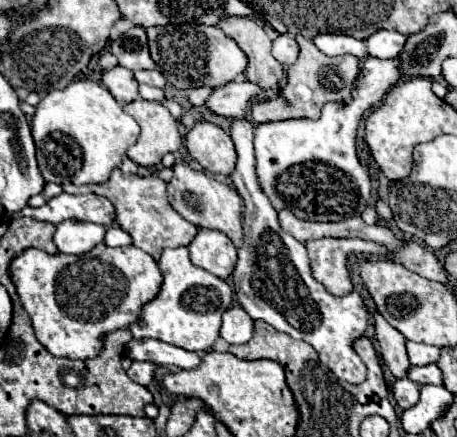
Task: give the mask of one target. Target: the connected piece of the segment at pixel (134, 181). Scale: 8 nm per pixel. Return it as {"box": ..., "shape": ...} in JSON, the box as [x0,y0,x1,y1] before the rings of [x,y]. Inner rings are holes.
{"box":[65,168,197,260],"shape":[[[119,168],[111,172],[111,178],[103,184],[85,184],[85,186],[73,186],[65,184],[65,192],[69,194],[83,194],[83,192],[93,192],[97,196],[105,196],[109,202],[115,206],[115,220],[117,224],[131,234],[133,246],[145,250],[147,254],[153,256],[153,260],[159,260],[163,248],[177,248],[177,246],[187,246],[195,234],[197,226],[187,222],[181,214],[177,214],[165,192],[165,182],[159,176],[137,176],[137,174],[123,174]]]}

